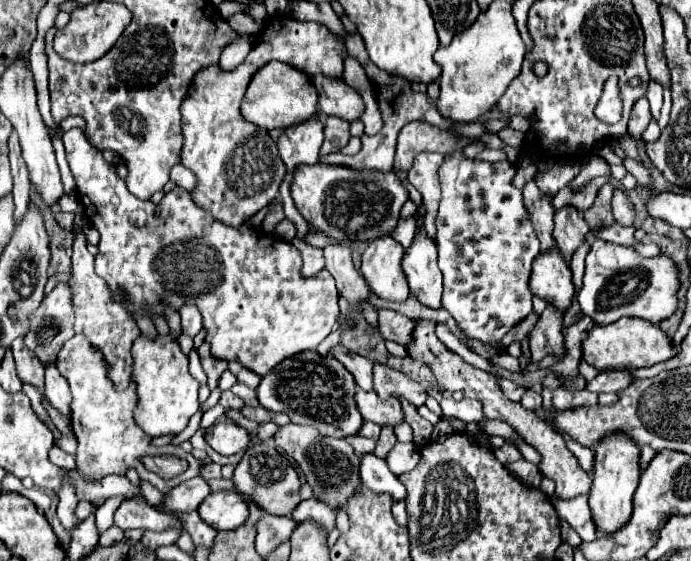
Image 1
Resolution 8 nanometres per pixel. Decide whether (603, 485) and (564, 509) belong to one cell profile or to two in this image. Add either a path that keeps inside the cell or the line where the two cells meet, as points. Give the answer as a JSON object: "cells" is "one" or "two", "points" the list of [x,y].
{"cells":"two","points":[[588,495],[588,503],[591,509],[591,518],[594,522],[596,531],[600,535]]}

